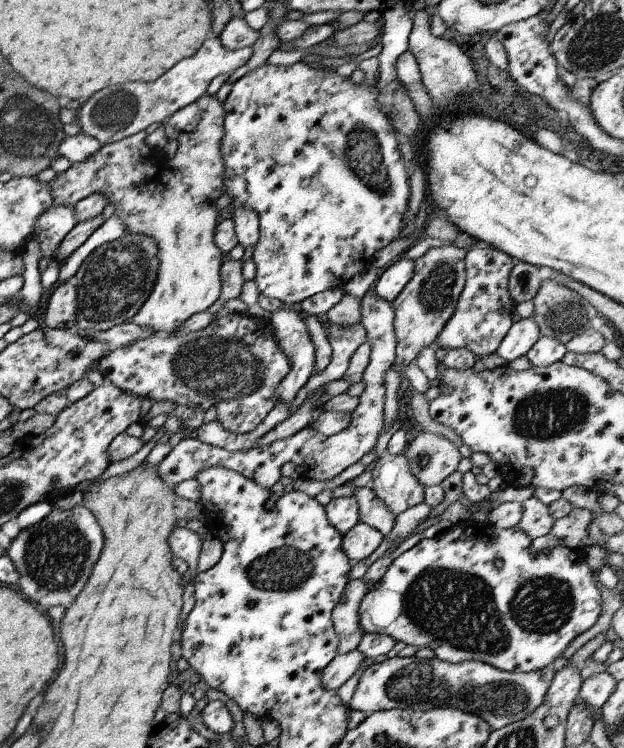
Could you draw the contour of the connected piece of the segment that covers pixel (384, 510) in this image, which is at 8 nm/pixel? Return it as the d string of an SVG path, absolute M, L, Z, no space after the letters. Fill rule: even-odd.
M371 485L366 487L348 486L354 489L355 493L353 496L359 504L359 520L377 528L384 536L387 536L390 530L392 530L392 527L395 525L396 515L385 505L385 502L382 502L381 498L376 496L376 493L373 491Z

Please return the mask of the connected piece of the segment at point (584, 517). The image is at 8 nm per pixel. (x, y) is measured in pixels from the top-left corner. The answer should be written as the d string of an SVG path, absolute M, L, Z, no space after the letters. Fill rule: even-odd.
M574 507L568 516L554 521L550 533L563 541L561 545L571 549L585 549L584 546L589 544L588 525L597 516L588 509Z

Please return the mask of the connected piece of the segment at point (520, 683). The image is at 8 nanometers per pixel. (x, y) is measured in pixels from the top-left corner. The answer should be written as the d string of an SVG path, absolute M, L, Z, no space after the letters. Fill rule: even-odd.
M393 657L370 665L363 672L349 709L372 714L390 709L429 711L434 707L459 708L485 720L492 731L524 720L544 704L555 675L553 665L530 672L501 671L480 661L451 663L440 660L411 657Z

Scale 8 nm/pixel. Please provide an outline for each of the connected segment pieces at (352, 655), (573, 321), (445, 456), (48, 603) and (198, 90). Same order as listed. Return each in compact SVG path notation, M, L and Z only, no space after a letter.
M357 648L343 655L337 654L324 668L321 685L328 691L337 691L360 668L363 659L363 654Z
M547 277L540 283L532 298L532 304L534 304L533 316L541 336L558 339L562 344L592 328L590 322L597 314L596 309L581 294Z
M430 432L416 436L402 455L408 459L408 468L424 487L440 485L457 471L458 462L462 460L454 443Z
M76 507L73 510L63 511L52 508L52 512L39 524L19 533L12 540L8 553L21 574L18 584L30 600L38 604L44 611L50 607L71 606L83 590L86 581L90 578L93 566L99 559L104 544L103 530L97 518L86 507Z
M208 37L194 56L175 63L175 66L159 79L152 82L127 82L95 92L90 98L82 101L81 109L77 110L77 123L82 133L93 136L101 145L128 138L144 131L154 122L164 122L177 110L199 99L216 76L244 66L252 55L252 47L231 51L222 46L219 37Z

